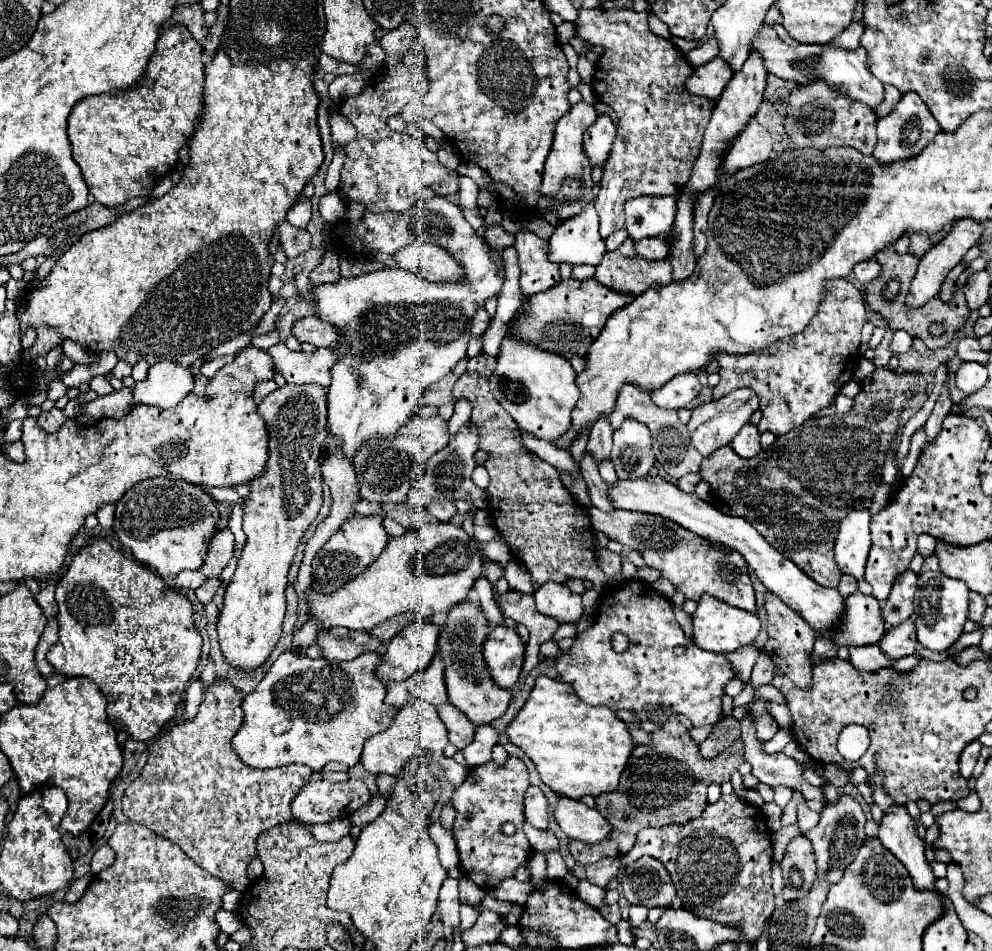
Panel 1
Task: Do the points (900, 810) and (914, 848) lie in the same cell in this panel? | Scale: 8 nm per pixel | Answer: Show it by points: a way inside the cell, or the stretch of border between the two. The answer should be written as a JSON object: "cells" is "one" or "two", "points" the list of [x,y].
{"cells":"one","points":[[907,835]]}

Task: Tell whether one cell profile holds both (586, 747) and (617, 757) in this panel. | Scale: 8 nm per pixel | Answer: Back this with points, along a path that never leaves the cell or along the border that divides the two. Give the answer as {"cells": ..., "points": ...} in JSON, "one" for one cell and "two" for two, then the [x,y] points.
{"cells":"one","points":[[616,759]]}

